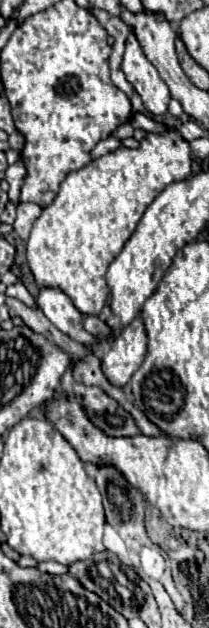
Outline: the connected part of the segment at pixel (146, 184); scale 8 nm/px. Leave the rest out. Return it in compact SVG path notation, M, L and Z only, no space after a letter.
M170 131L166 135L148 133L138 149L118 149L88 167L70 173L50 207L36 219L26 243L28 267L40 289L56 287L64 291L82 315L98 315L110 295L106 271L128 235L136 229L144 207L174 181L190 175L192 155L188 143Z

